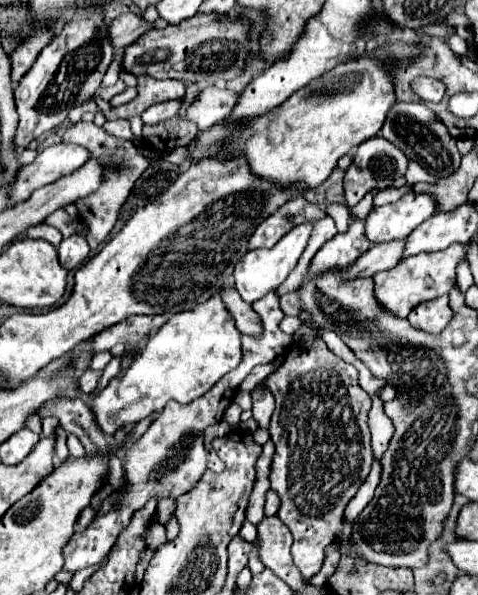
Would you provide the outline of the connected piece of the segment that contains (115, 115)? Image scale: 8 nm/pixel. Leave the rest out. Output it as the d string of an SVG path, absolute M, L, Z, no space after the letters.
M143 75L139 79L137 91L139 91L139 95L133 101L129 101L127 105L115 107L115 111L105 113L107 119L127 119L131 115L141 115L147 107L151 107L155 103L181 99L181 95L185 95L185 83L181 83L177 79L159 81L159 79L149 79L147 75Z

